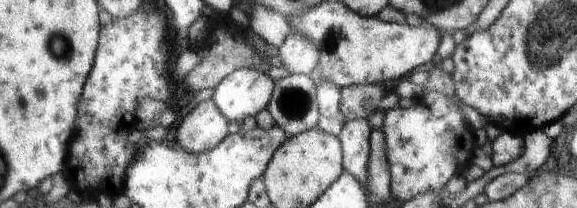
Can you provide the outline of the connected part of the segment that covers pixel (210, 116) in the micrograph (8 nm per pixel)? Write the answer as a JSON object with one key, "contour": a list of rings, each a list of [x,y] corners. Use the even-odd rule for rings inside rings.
{"contour":[[[208,99],[197,104],[183,119],[175,121],[166,143],[176,150],[200,154],[217,147],[233,128],[213,100]]]}

